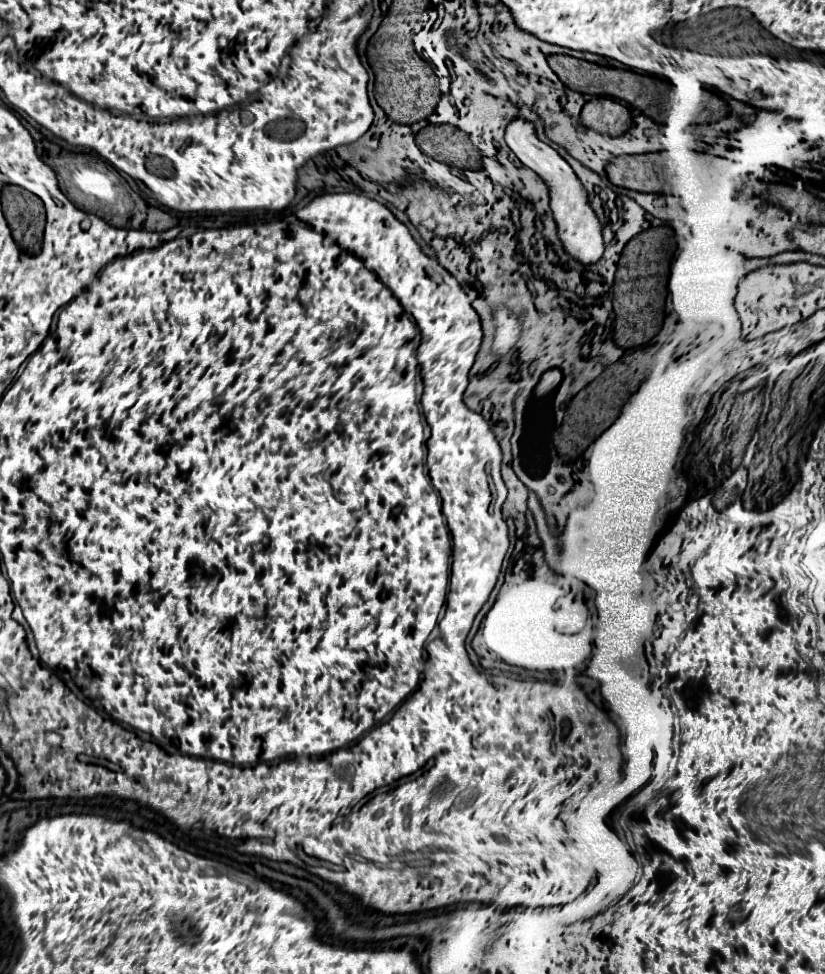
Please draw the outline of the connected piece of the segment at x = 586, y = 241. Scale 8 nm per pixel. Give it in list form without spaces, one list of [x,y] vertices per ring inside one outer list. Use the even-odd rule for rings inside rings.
[[[516,118],[508,124],[506,130],[506,144],[510,146],[510,150],[518,156],[518,160],[528,166],[530,170],[534,170],[544,184],[550,190],[550,208],[554,214],[554,222],[558,226],[558,238],[562,242],[564,252],[574,258],[576,262],[590,266],[596,264],[602,254],[604,254],[604,240],[602,240],[602,224],[594,212],[594,208],[588,202],[588,192],[582,186],[582,182],[578,180],[578,176],[574,174],[574,170],[570,168],[570,164],[548,144],[542,144],[536,138],[536,132],[532,128],[530,122]]]

